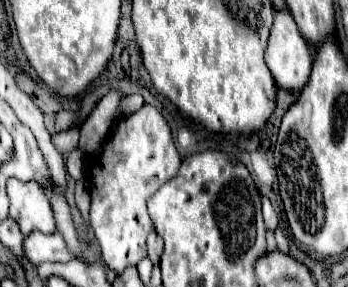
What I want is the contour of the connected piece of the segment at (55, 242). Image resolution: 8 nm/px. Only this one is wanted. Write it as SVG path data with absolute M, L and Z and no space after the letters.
M29 233L23 241L23 251L25 257L29 259L31 265L41 265L41 263L67 263L71 261L69 249L65 249L63 237L59 233Z

